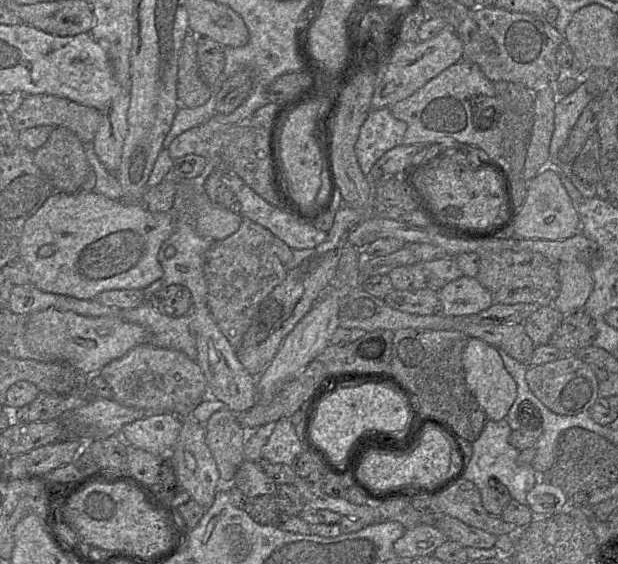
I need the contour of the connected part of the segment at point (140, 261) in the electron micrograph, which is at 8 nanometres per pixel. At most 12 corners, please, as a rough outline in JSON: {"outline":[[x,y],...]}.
{"outline":[[54,193],[25,222],[30,285],[144,290],[174,208]]}

